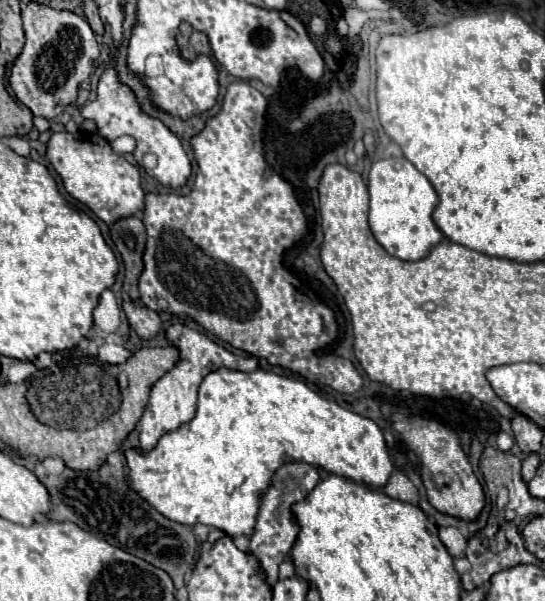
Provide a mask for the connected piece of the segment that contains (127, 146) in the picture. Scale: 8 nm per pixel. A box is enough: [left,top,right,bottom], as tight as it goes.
[110,135,136,153]

